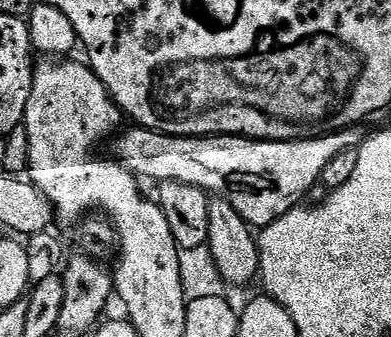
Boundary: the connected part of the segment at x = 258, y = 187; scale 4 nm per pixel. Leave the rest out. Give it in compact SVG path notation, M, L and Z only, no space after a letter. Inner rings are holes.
M136 125L113 138L112 153L137 178L202 188L233 205L250 227L263 229L301 204L303 195L319 184L322 172L334 157L361 146L364 133L360 130L355 126L310 139L257 140L236 133L168 135Z

